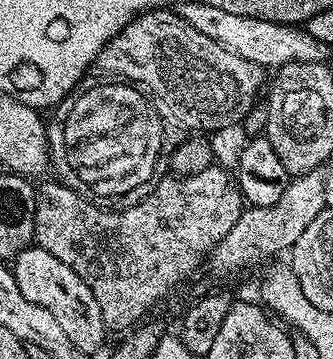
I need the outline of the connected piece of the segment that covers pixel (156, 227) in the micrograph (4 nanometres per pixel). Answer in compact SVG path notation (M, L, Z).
M217 164L204 168L196 176L166 176L157 188L127 210L105 210L90 202L83 194L63 186L57 180L39 185L34 200L34 242L42 246L56 260L64 260L96 296L100 304L100 316L104 316L107 331L129 331L143 321L141 319L169 292L184 281L198 265L213 254L216 244L236 228L244 209L244 199L238 179L229 169Z

